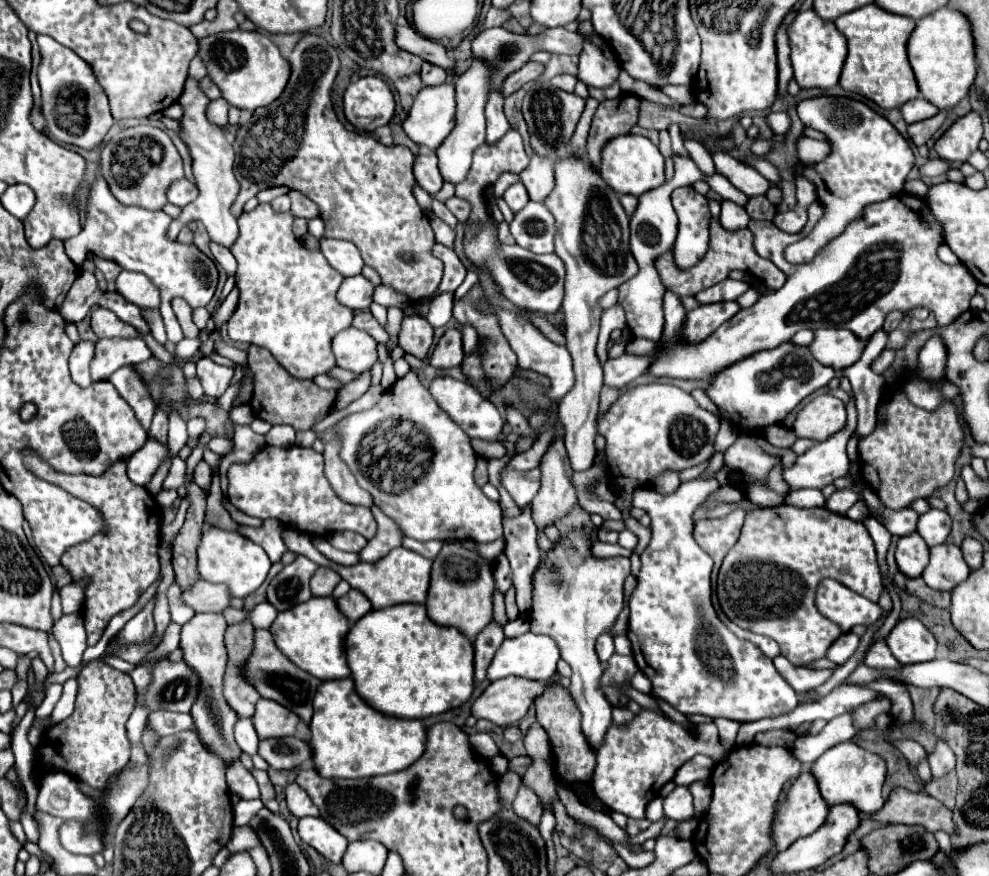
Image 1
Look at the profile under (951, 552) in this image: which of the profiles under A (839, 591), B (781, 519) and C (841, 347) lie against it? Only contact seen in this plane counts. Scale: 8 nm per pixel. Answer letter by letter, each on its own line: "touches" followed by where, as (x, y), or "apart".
A: apart
B: apart
C: apart

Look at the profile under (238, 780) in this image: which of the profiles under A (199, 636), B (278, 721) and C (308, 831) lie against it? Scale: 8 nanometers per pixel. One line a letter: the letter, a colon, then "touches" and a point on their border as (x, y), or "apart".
A: touches (231, 760)
B: apart
C: apart

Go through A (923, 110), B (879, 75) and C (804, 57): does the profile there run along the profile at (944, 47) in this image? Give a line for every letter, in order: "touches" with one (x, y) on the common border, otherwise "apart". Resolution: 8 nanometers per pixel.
A: touches (930, 102)
B: touches (909, 60)
C: apart

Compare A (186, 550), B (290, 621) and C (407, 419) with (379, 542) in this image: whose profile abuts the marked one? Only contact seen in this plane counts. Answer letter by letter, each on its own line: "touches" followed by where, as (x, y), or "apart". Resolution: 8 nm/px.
A: apart
B: apart
C: touches (391, 519)

